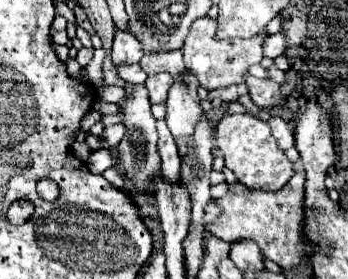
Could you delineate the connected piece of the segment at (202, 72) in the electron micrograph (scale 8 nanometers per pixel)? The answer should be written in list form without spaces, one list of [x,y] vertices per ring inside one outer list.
[[[201,17],[197,19],[191,29],[189,35],[183,43],[183,57],[185,57],[185,67],[199,79],[201,87],[205,87],[207,91],[225,87],[225,85],[233,85],[233,83],[243,83],[245,81],[245,73],[249,69],[249,65],[255,65],[263,59],[261,55],[261,45],[263,39],[267,37],[267,33],[259,33],[257,37],[251,39],[215,39],[215,31],[217,31],[217,21],[209,19],[209,17]]]

